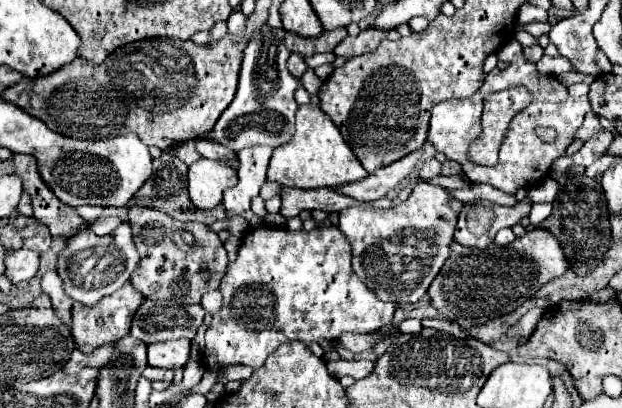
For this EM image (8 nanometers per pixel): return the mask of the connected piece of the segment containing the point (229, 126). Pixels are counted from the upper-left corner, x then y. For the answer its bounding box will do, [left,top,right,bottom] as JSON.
[213,24,301,152]

